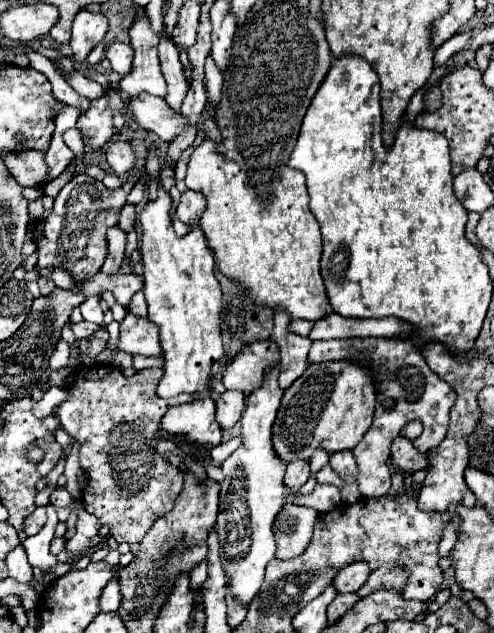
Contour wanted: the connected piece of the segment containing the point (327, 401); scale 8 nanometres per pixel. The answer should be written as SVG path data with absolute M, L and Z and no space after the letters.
M352 360L308 364L306 372L284 390L274 422L274 450L288 464L290 460L310 460L312 450L322 446L328 454L352 450L372 424L376 406L376 382L370 366Z

